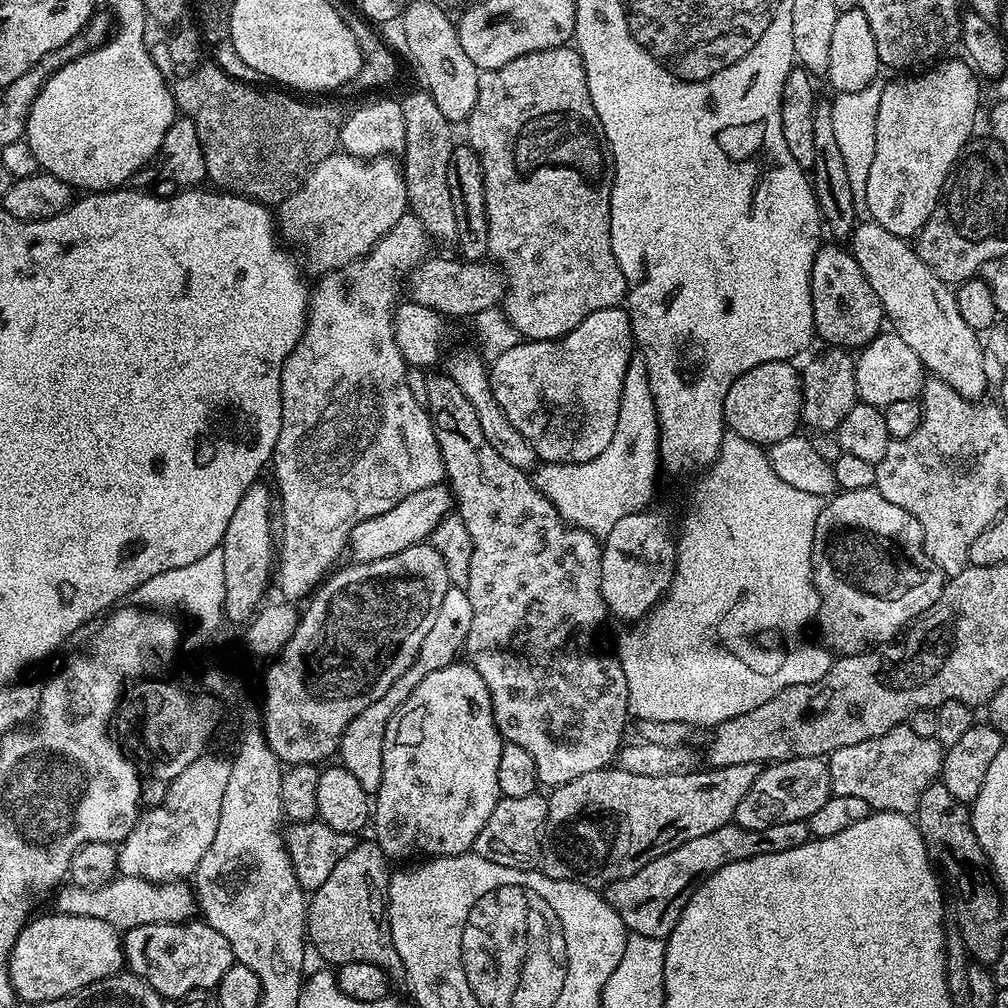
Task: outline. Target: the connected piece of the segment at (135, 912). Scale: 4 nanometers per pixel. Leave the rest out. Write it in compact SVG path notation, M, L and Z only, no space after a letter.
M117 875L107 884L97 888L83 888L69 883L61 887L55 896L55 911L59 915L98 918L98 922L106 922L118 930L127 930L143 924L182 924L194 912L194 888L183 879L157 882L143 880L137 876Z

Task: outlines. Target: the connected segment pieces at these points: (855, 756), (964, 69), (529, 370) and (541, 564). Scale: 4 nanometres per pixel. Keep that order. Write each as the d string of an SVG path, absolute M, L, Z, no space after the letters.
M907 723L900 724L897 728L886 730L886 734L878 738L866 738L866 742L858 742L854 746L842 746L842 750L834 750L827 757L832 795L862 798L862 802L866 802L869 809L878 812L915 813L922 798L922 790L937 783L940 770L944 766L944 754L945 749L936 741L935 736L922 738L914 734L914 730L910 730Z
M963 59L943 60L932 66L937 68L929 67L905 75L908 76L905 80L887 81L878 102L874 162L870 162L870 175L866 177L866 206L868 216L875 223L886 226L886 230L895 236L912 238L922 230L940 202L956 161L960 159L960 151L974 136L972 127L976 124L976 111L980 108L981 81L971 63Z
M627 307L594 310L594 314L586 314L574 330L559 340L524 340L492 362L492 393L498 398L498 406L506 410L506 418L510 418L514 430L530 442L541 461L549 464L586 463L610 445L618 425L624 379L633 360L632 317Z
M446 374L429 375L426 382L426 405L428 417L432 420L432 429L436 435L436 441L440 447L440 457L444 463L444 474L447 483L452 489L454 508L460 517L460 521L466 526L466 530L472 539L472 553L470 554L470 570L466 591L472 607L472 621L470 622L470 634L464 643L463 655L467 663L482 678L486 684L486 690L490 690L490 702L494 710L494 722L501 737L507 743L514 746L522 746L530 758L534 758L534 770L536 779L541 785L548 784L549 789L560 788L566 782L574 782L574 778L582 778L582 774L590 774L599 768L609 767L617 757L624 736L624 723L630 720L628 711L628 691L626 690L626 674L622 670L620 661L604 645L604 627L610 621L610 613L606 602L602 598L602 544L597 537L585 529L572 527L565 523L558 510L536 488L530 479L529 473L518 466L510 466L490 442L482 434L482 426L478 426L478 414L474 414L474 406L466 399L466 394Z

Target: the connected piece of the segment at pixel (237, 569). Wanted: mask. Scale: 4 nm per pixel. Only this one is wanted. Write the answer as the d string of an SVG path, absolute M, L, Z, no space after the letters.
M257 482L249 486L246 494L242 494L242 502L238 502L235 507L230 523L226 526L224 541L219 546L224 579L224 614L229 621L232 619L240 626L247 625L265 603L264 591L268 588L268 579L274 576L278 548L275 543L272 545L274 492L269 488L264 482Z

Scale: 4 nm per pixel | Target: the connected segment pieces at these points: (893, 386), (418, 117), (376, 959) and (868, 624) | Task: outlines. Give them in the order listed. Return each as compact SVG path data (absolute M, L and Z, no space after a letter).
M891 330L881 331L869 344L859 349L856 361L856 394L861 404L883 410L890 402L916 400L923 393L926 369L924 363Z
M426 90L412 92L408 97L400 100L402 106L402 118L406 118L406 142L402 153L402 167L404 169L404 181L408 187L408 206L411 215L416 216L427 230L429 237L440 244L456 244L458 234L458 218L454 218L454 202L450 198L450 154L454 147L452 132L454 125L438 110L438 102Z
M361 839L356 843L354 850L330 870L330 878L311 893L306 904L306 940L332 966L361 960L378 966L393 981L403 981L402 958L398 958L392 931L388 928L386 893L390 872L384 869L384 863L385 854L375 839Z
M870 487L866 490L841 491L839 494L833 495L821 507L818 514L818 526L814 526L812 581L820 595L818 625L820 624L821 638L819 637L819 639L822 641L823 647L840 656L855 656L858 652L866 652L870 648L895 640L916 617L926 610L930 610L930 606L934 606L934 602L938 602L938 598L944 592L946 577L942 569L934 566L934 562L926 554L924 539L922 538L922 526L918 526L918 518L906 514L906 510L902 510L902 506L894 506L894 502L886 502L886 498L882 498L882 494L876 491L875 487Z

